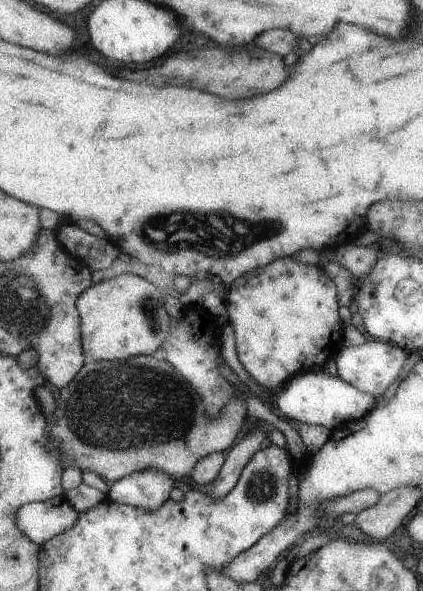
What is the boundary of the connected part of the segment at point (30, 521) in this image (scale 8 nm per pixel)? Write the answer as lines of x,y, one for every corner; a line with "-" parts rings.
64,494
47,502
25,504
17,510
17,526
25,536
39,545
44,545
58,534
63,534
76,522
76,509
69,504

